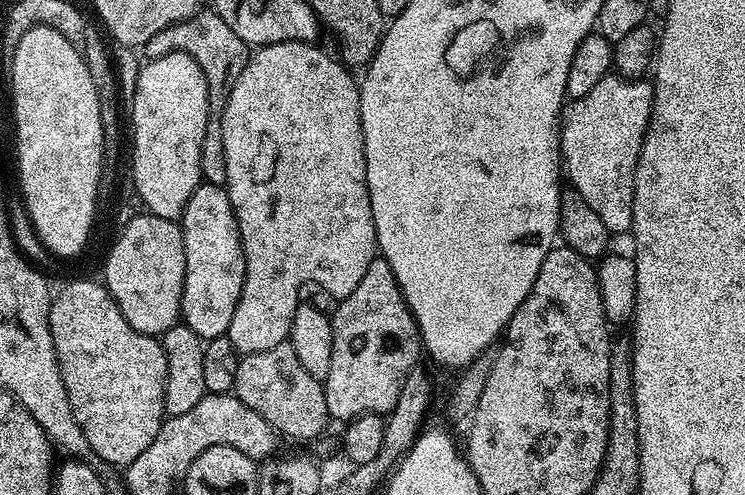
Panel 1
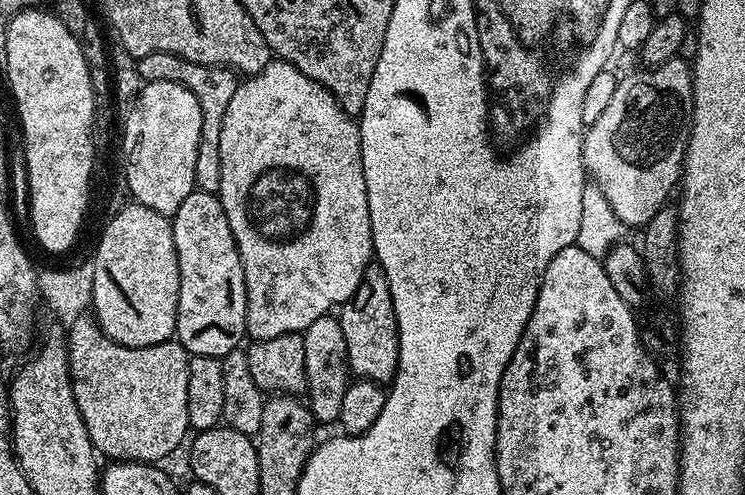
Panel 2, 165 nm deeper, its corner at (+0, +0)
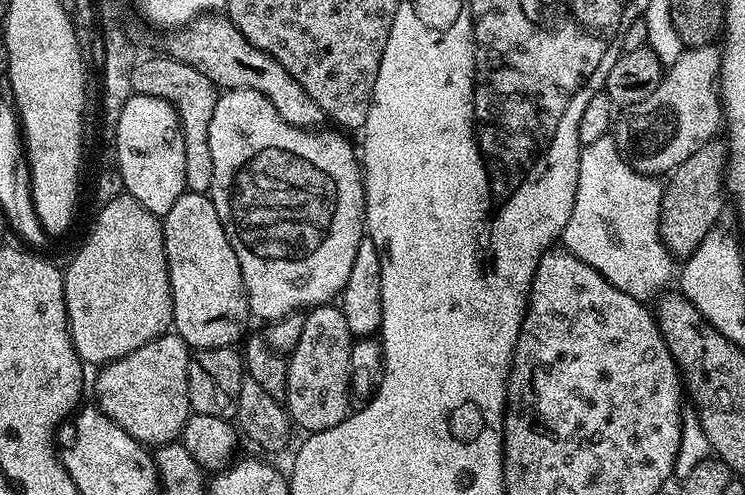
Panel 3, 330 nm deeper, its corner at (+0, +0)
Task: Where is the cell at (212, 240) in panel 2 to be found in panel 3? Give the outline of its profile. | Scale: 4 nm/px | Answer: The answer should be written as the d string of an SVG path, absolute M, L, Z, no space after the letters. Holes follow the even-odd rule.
M185 190L163 216L162 223L175 331L192 350L235 345L235 340L245 335L244 323L250 320L248 294L244 291L234 246L230 246L230 238L226 238L211 195Z

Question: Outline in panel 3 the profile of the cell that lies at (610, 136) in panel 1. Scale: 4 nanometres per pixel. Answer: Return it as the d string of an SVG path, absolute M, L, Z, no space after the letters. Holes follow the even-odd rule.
M715 43L703 44L697 48L685 47L683 54L678 58L678 62L667 65L666 71L661 75L660 85L654 90L654 94L650 94L650 98L646 98L642 102L632 104L629 108L623 109L623 111L615 117L614 135L616 137L616 145L620 153L624 155L624 159L627 160L628 164L634 166L634 170L654 177L659 177L661 175L660 172L664 172L663 174L671 173L672 169L675 168L677 164L686 162L686 158L690 158L690 154L694 154L694 150L698 150L702 146L706 146L712 140L717 139L719 132L716 131L718 131L719 128L721 131L722 128L722 105L720 103L720 86L718 83L720 79L720 54L721 49L717 47Z

